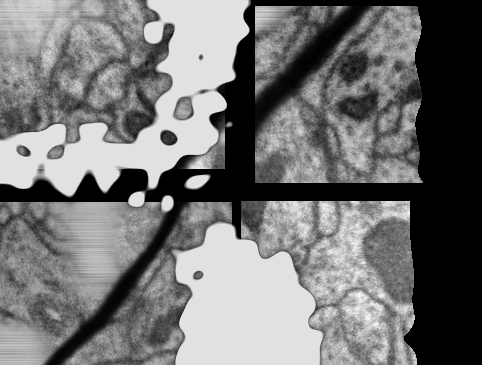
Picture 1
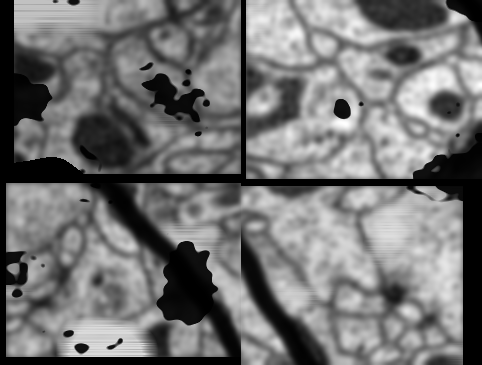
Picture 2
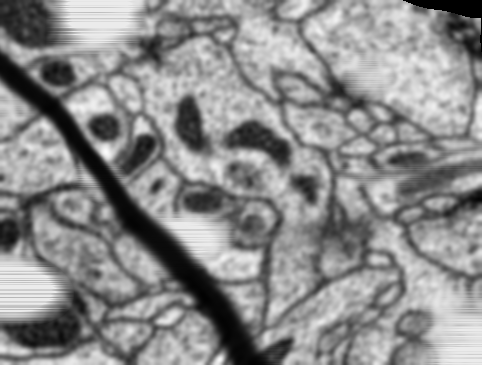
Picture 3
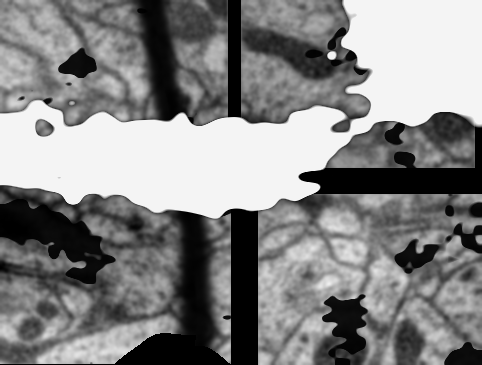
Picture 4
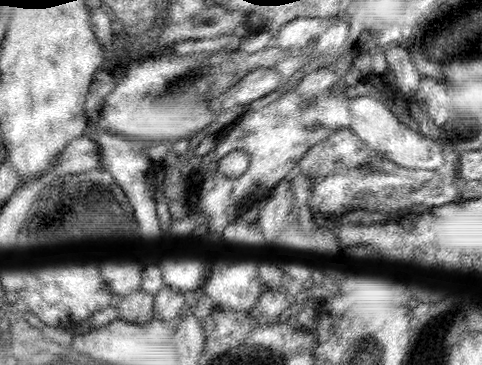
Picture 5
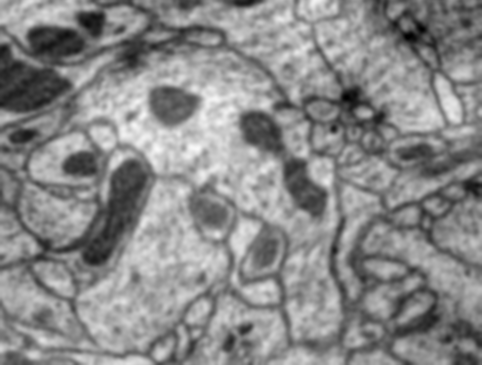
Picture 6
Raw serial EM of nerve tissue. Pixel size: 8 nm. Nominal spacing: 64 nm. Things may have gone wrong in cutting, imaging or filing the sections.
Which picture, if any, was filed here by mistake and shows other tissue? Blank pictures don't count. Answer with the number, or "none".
5

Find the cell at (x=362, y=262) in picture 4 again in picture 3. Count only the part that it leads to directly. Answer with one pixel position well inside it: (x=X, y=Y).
(x=218, y=258)

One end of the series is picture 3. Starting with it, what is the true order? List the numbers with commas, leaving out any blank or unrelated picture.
3, 2, 6, 1, 4

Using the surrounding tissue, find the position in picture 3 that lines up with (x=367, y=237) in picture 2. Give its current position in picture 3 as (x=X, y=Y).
(x=315, y=45)

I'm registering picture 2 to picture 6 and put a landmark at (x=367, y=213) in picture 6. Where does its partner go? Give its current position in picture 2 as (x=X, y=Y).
(x=165, y=224)

